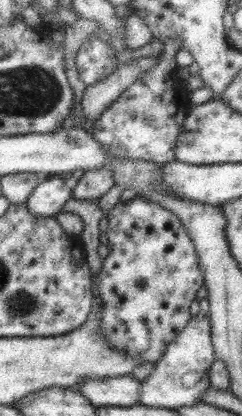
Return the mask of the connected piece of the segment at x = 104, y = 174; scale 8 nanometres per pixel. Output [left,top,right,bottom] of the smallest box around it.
[70,165,114,201]

